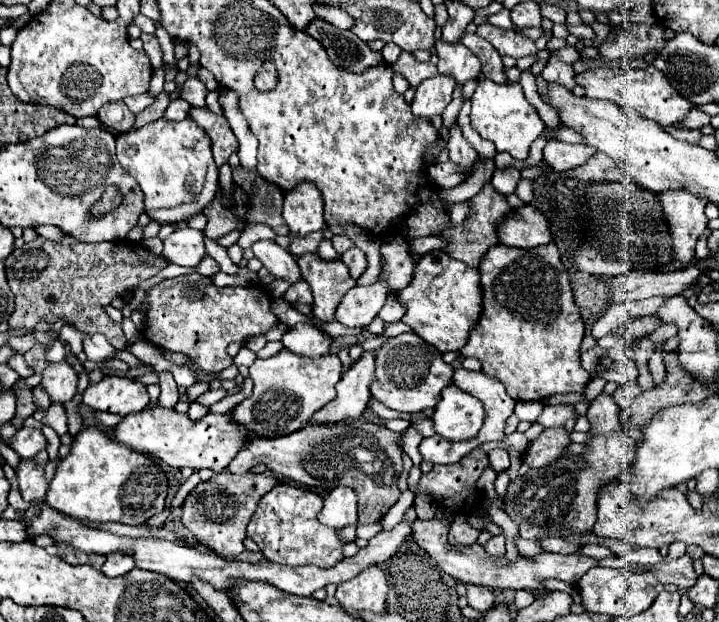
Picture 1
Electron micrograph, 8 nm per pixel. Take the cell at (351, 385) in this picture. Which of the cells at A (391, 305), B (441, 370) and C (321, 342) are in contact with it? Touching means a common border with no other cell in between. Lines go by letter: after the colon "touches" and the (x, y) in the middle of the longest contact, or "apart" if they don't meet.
A: apart
B: touches (374, 374)
C: apart

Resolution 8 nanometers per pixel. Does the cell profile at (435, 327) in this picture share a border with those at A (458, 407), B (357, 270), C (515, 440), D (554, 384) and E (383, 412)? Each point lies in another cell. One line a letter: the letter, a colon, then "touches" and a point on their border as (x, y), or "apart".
A: apart
B: apart
C: apart
D: touches (481, 308)
E: apart

